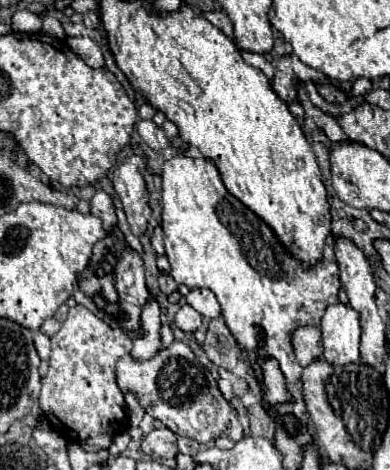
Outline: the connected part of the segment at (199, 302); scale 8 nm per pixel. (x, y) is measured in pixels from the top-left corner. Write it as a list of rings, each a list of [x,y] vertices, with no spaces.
[[[194,288],[194,290],[188,292],[186,300],[204,318],[218,318],[220,316],[220,304],[218,304],[218,300],[216,300],[216,296],[214,296],[212,290]]]

